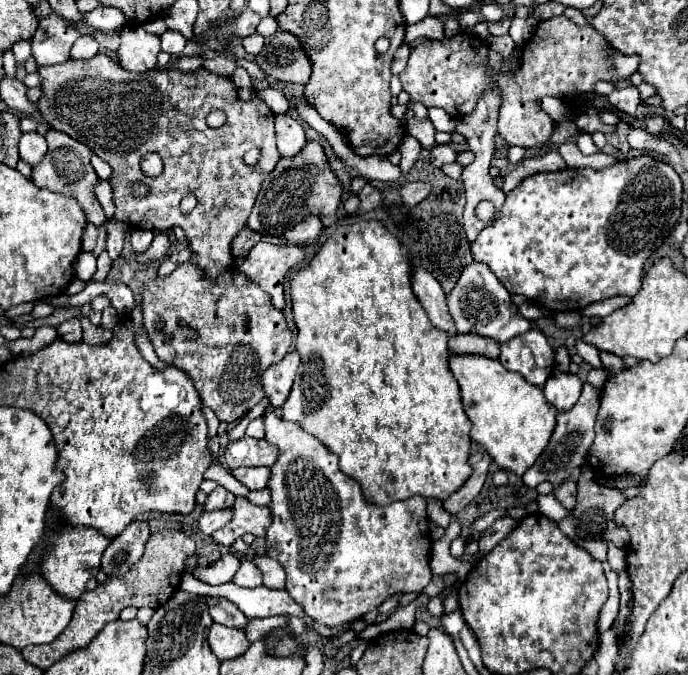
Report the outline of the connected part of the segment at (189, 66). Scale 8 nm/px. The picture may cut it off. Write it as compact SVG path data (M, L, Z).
M181 56L177 62L173 62L171 66L173 68L179 68L179 70L197 70L197 68L201 68L203 66L203 62L205 60L197 60L197 56L191 56L191 58L185 58L185 56Z

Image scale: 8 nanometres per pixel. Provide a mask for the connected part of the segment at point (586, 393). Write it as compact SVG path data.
M583 384L583 392L581 392L577 404L569 412L563 412L561 416L557 416L557 424L555 424L555 430L553 430L553 436L551 436L547 448L541 452L537 462L523 474L523 482L527 488L535 488L537 484L541 484L545 480L559 486L561 482L565 482L571 476L573 470L577 470L585 462L587 452L595 438L593 426L595 426L595 416L599 410L599 396L601 396L601 392L595 386Z

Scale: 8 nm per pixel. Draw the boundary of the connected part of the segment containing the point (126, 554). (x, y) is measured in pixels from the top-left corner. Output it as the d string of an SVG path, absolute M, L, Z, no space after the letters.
M133 522L117 540L111 540L107 550L103 552L101 570L107 576L123 576L141 556L145 550L145 542L149 538L147 522Z

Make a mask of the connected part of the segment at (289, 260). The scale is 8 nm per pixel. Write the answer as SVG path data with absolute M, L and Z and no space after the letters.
M257 244L251 248L245 262L239 266L239 272L245 274L251 282L265 288L271 298L273 308L285 308L285 294L283 282L291 268L301 264L305 258L305 250L301 246L271 246L271 244Z

